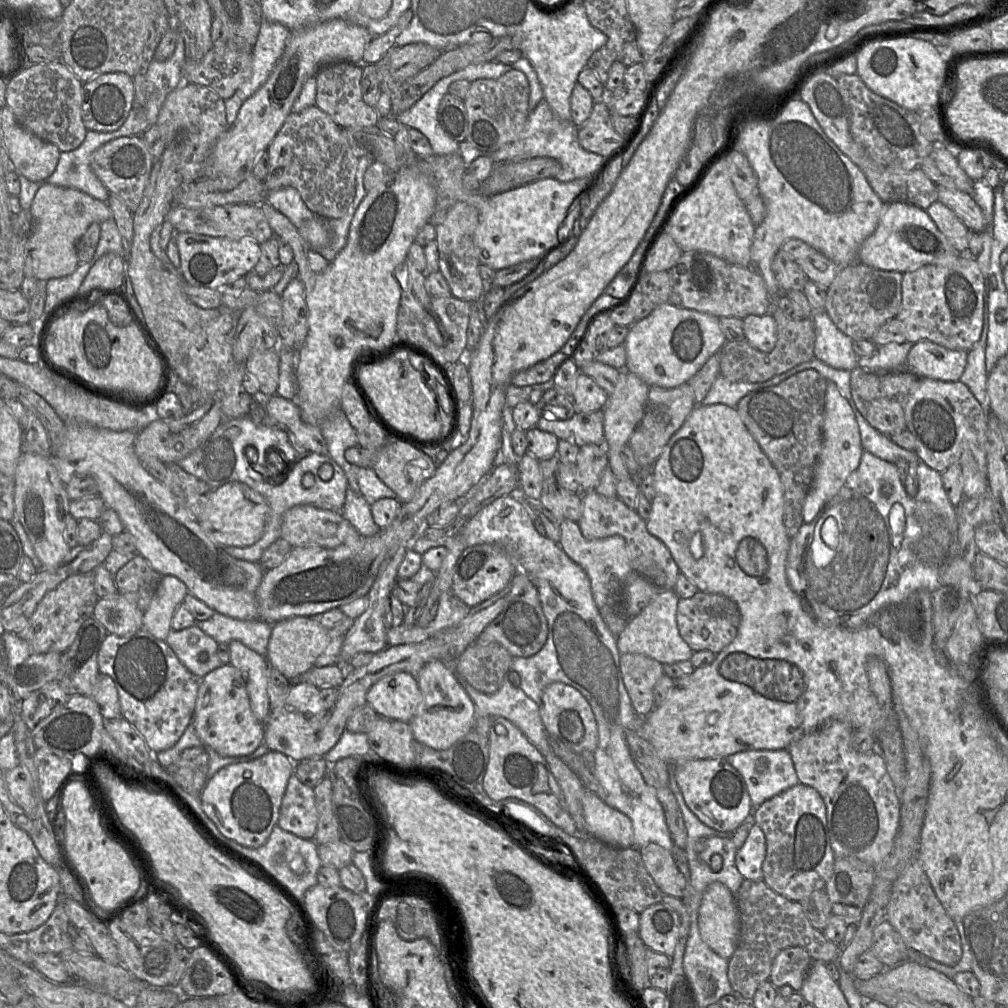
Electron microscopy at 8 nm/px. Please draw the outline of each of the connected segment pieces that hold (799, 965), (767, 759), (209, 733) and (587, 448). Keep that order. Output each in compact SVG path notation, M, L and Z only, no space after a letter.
M784 948L773 960L768 981L776 988L789 987L798 992L811 963L810 955L803 948Z
M788 749L746 750L726 759L745 780L753 809L800 783Z
M229 663L219 666L200 679L192 724L199 738L224 757L249 755L259 747L264 738L264 724L252 711L244 678Z
M587 444L580 448L575 464L578 470L580 495L593 491L608 465L604 445Z

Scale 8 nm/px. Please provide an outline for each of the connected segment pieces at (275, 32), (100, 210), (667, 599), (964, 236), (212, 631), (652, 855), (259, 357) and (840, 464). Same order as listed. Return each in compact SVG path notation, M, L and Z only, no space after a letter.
M263 20L252 52L249 78L235 94L225 100L226 117L232 125L243 103L265 84L284 53L292 31L282 23Z
M46 181L31 204L34 227L25 245L24 275L36 280L65 277L79 265L77 243L92 223L112 219L112 212L105 201L100 201L75 188L53 185Z
M673 589L660 590L638 615L626 623L622 633L617 636L620 654L643 654L662 664L690 660L694 651L680 636L676 622L679 600Z
M937 201L926 212L954 248L961 252L968 249L971 231L951 209Z
M215 612L209 619L196 625L219 644L227 646L236 640L266 656L272 624L261 619L239 620Z
M656 843L639 849L643 863L664 895L682 899L688 886L687 878L678 869L672 851Z
M274 350L258 351L251 354L245 361L245 371L253 374L259 382L259 392L270 397L276 394L279 382L279 355Z
M828 381L825 399L821 450L811 487L803 505L804 523L815 520L824 506L840 491L850 474L857 469L864 449L853 410L836 384Z

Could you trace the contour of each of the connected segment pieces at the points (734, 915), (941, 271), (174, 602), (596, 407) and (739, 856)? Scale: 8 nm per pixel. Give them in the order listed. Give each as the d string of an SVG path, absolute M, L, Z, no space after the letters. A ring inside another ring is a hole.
M720 882L704 890L698 910L702 940L720 957L729 959L737 946L740 917L733 894Z
M974 257L943 259L903 273L902 302L896 318L902 324L907 341L911 344L929 340L950 350L969 352L982 334L984 309L985 279Z
M163 575L151 601L144 609L142 629L165 640L172 629L172 617L188 593L187 586L179 578Z
M580 373L576 388L570 397L577 414L586 414L603 410L609 394L592 378Z
M753 825L744 844L736 852L736 867L744 879L762 881L762 865L765 857L766 839L764 832L757 825Z

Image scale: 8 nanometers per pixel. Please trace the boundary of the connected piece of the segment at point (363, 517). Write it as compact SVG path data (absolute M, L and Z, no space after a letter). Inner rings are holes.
M347 488L342 509L335 512L340 512L363 537L374 536L382 530L373 520L370 504L350 488Z

